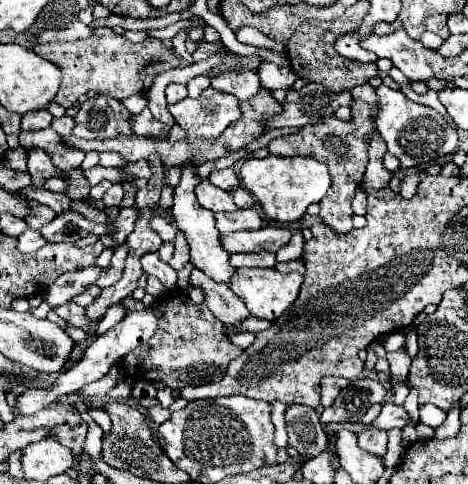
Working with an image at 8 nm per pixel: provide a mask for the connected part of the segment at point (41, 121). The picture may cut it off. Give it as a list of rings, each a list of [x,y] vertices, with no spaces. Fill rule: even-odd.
[[[47,110],[27,112],[27,114],[23,114],[21,130],[41,130],[41,128],[47,128],[51,124],[51,120],[53,120],[53,116]]]

